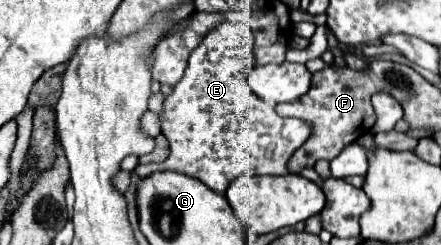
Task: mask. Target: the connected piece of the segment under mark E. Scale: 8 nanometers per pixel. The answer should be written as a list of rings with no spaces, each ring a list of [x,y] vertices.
[[[223,22],[219,24],[219,28],[211,30],[189,56],[189,66],[183,74],[183,80],[165,98],[163,110],[159,114],[161,132],[167,136],[171,144],[171,158],[167,158],[161,164],[137,166],[135,168],[137,176],[147,178],[153,172],[171,170],[171,172],[197,178],[203,184],[207,184],[211,190],[223,194],[237,176],[245,172],[255,172],[257,168],[261,168],[261,174],[271,174],[271,176],[289,174],[287,162],[293,156],[293,152],[307,140],[311,128],[303,120],[281,118],[273,106],[265,104],[261,98],[255,96],[255,92],[249,88],[247,78],[245,78],[245,70],[253,68],[253,64],[255,64],[253,34],[247,26]]]

